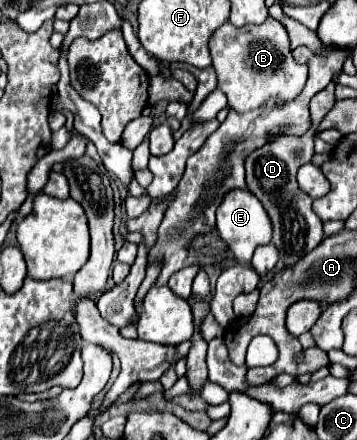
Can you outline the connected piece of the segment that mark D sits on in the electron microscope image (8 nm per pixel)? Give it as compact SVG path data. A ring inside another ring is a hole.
M331 82L317 96L313 96L311 106L309 106L311 108L311 128L309 128L309 132L305 132L303 136L277 138L273 142L265 144L263 148L257 148L255 152L251 152L245 158L247 188L259 198L259 202L263 204L263 208L267 210L267 214L273 222L273 244L277 246L279 258L285 264L285 268L295 266L297 260L301 260L301 256L311 252L323 240L323 222L311 210L311 198L305 192L299 190L295 174L297 174L297 168L303 166L305 162L309 162L313 152L315 152L313 140L315 140L315 132L319 128L319 122L323 120L323 116L335 104L333 90L335 90L335 84Z

